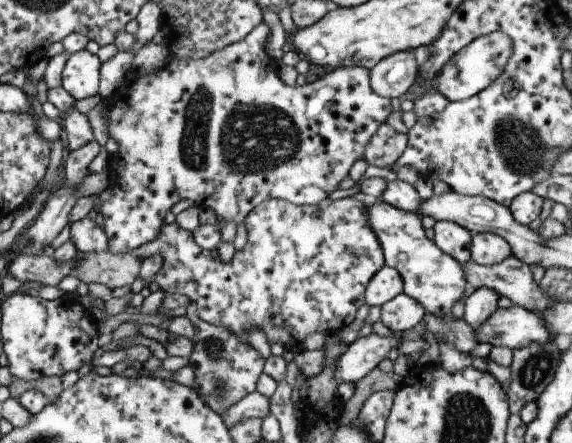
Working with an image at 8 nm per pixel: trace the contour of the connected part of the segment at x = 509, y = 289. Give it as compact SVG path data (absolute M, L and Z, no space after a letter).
M507 255L507 258L501 259L489 266L477 264L469 259L467 262L460 264L460 267L464 270L464 279L467 285L473 286L473 288L490 288L499 296L509 298L513 305L523 307L528 311L533 311L535 314L555 302L554 299L550 299L542 293L537 283L533 282L531 271L529 271L529 265L521 262L513 255Z

